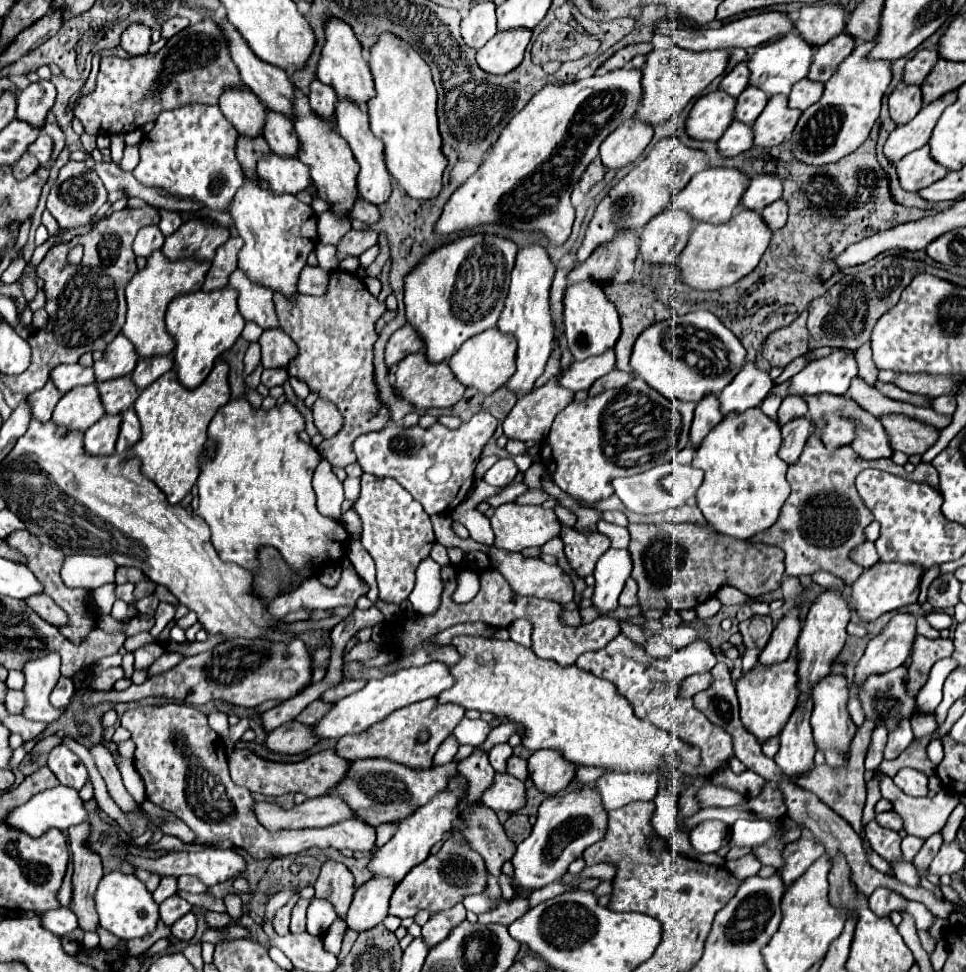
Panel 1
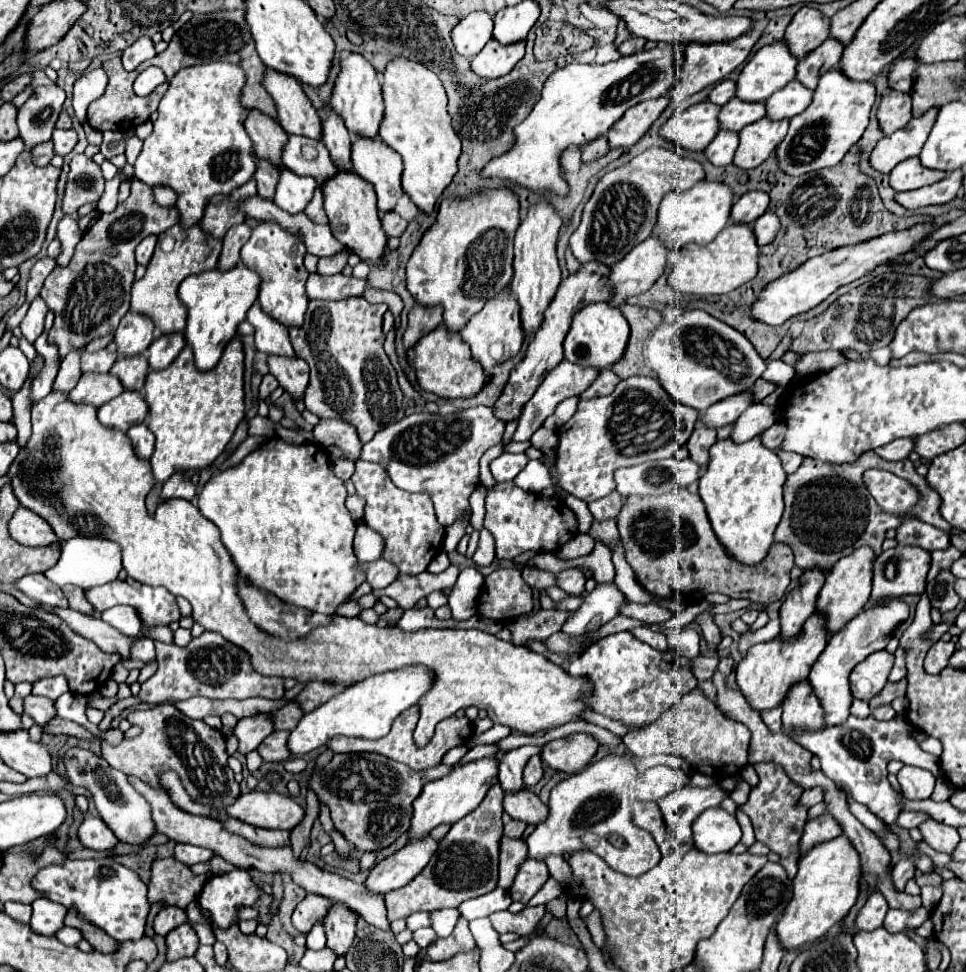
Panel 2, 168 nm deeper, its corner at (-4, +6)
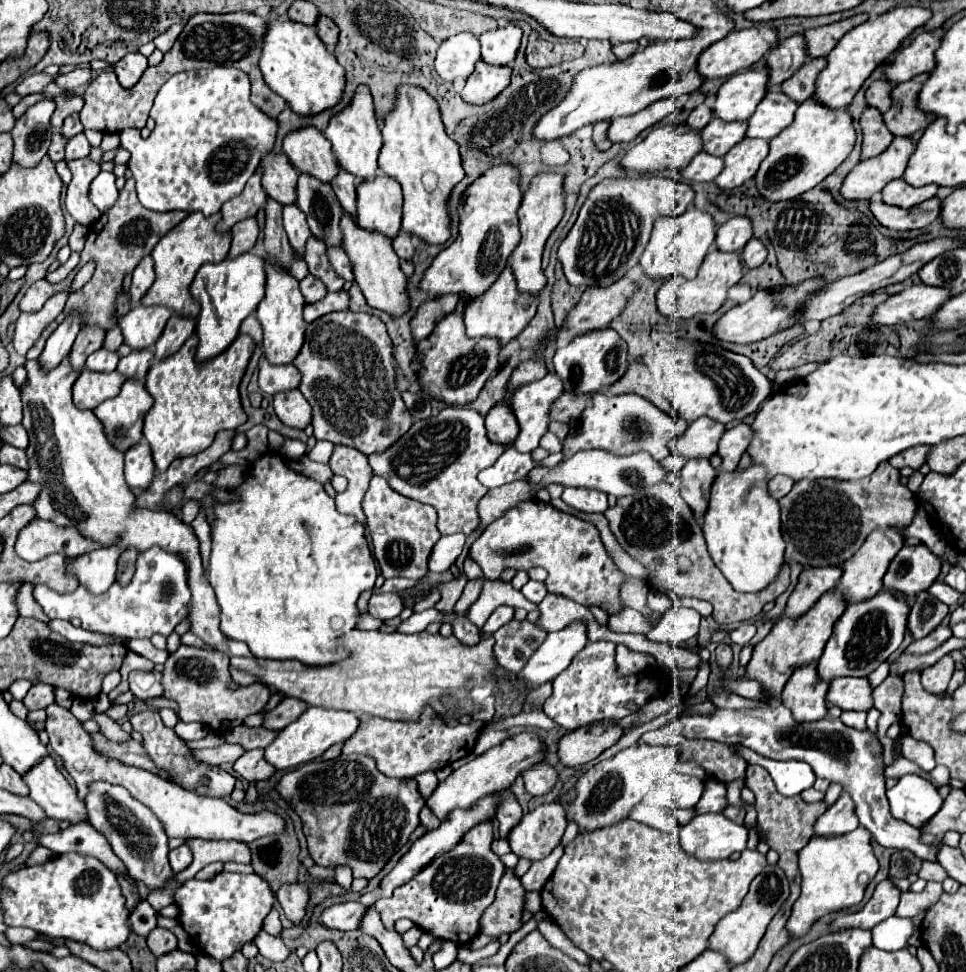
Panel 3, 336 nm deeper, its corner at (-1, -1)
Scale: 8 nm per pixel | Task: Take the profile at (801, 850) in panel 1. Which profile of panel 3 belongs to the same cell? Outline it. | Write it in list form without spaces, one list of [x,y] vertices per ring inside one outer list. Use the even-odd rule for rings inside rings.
[[[840,794],[840,798],[818,818],[814,832],[818,836],[838,836],[838,834],[846,834],[858,828],[856,822],[856,812],[852,806],[852,798],[848,798],[848,794]]]

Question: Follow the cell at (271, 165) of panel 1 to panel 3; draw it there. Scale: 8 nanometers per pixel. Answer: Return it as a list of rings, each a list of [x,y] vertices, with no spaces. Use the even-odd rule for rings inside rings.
[[[284,206],[284,230],[288,234],[288,242],[300,258],[304,256],[306,242],[310,238],[310,228],[304,220],[304,212],[298,206]]]

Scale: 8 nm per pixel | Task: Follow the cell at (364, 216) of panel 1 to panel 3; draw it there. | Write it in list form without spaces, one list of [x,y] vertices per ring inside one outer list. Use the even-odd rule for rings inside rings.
[[[404,230],[392,240],[392,246],[394,246],[394,250],[396,250],[396,254],[398,254],[400,260],[412,260],[412,256],[414,256],[414,246],[412,246],[412,242],[410,242],[410,236],[408,236]]]

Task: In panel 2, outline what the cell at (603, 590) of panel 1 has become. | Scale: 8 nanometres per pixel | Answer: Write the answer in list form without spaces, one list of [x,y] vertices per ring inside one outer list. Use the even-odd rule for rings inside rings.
[[[599,583],[575,611],[571,619],[563,625],[563,631],[569,637],[597,631],[607,621],[615,619],[621,613],[621,607],[627,603],[627,597],[619,591],[617,583]]]

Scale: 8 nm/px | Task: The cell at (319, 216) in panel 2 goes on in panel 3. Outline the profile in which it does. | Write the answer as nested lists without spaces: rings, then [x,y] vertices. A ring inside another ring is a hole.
[[[311,234],[307,242],[304,260],[306,260],[309,272],[324,282],[328,292],[336,292],[342,288],[344,280],[334,272],[330,265],[323,240],[317,239]]]

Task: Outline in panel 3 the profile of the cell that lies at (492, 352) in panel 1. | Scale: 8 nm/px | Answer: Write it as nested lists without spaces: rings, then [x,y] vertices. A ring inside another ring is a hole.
[[[506,266],[502,274],[498,276],[498,282],[492,284],[482,298],[470,298],[464,302],[464,322],[466,322],[466,332],[472,338],[482,338],[482,336],[496,336],[500,344],[508,344],[514,340],[534,318],[538,306],[538,298],[532,298],[532,294],[520,294],[516,288],[516,278],[512,274],[512,268]]]

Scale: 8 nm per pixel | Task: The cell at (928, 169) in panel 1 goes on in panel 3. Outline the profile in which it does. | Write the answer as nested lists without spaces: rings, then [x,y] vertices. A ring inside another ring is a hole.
[[[902,178],[892,180],[884,186],[882,190],[882,202],[888,206],[898,206],[898,208],[914,208],[922,204],[924,200],[930,200],[936,196],[938,186],[924,186],[924,188],[912,188],[908,186]]]

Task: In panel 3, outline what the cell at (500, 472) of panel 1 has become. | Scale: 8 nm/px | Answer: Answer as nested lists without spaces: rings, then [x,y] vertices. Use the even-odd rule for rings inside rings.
[[[508,446],[492,466],[478,474],[478,480],[486,488],[498,488],[516,480],[524,480],[534,466],[536,464],[530,454],[522,454],[514,446]]]

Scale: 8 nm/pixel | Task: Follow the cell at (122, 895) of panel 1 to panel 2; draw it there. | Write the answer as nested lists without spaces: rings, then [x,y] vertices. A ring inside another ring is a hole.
[[[69,859],[63,867],[51,865],[35,875],[33,887],[43,891],[47,899],[65,905],[67,909],[75,905],[89,923],[101,927],[119,943],[141,939],[145,933],[145,921],[151,909],[147,885],[133,869],[117,863],[115,859]]]

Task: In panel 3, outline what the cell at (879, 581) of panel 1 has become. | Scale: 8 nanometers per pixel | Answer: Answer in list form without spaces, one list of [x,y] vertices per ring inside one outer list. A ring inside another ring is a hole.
[[[924,544],[904,546],[884,576],[884,588],[914,596],[938,578],[940,568],[942,560],[934,556]]]

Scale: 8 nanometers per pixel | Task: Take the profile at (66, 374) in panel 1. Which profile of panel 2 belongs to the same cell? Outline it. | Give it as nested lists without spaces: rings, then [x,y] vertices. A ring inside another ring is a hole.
[[[105,349],[97,351],[97,353],[83,351],[81,373],[109,373],[113,363],[115,363],[115,353],[107,353]]]

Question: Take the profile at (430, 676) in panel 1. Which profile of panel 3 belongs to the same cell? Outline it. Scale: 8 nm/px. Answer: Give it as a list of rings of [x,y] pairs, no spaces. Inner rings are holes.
[[[320,706],[306,708],[306,712],[296,722],[292,722],[284,730],[280,730],[278,738],[270,746],[266,746],[264,758],[276,770],[288,770],[288,768],[294,768],[298,764],[312,762],[318,756],[322,756],[332,744],[346,742],[358,730],[358,724],[360,724],[360,720],[352,712],[338,712],[338,710],[320,708]]]

